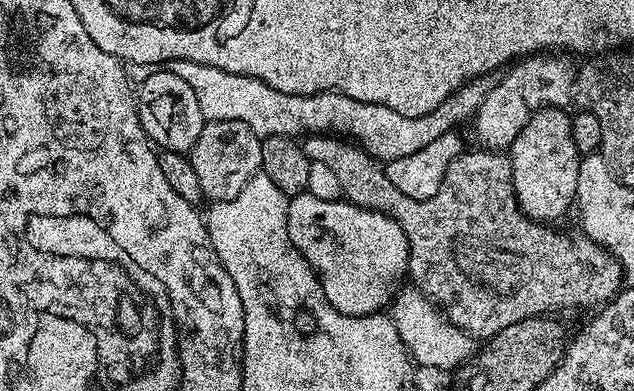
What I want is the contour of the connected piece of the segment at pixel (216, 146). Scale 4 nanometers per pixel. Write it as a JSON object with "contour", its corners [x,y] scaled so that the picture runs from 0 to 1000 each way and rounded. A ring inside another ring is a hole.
{"contour":[[[330,307],[323,315],[319,343],[312,343],[300,384],[300,407],[312,442],[312,465],[319,465],[319,486],[330,514],[375,506],[382,476],[388,476],[388,465],[394,465],[394,455],[412,437],[410,361],[412,350],[401,332],[394,332],[388,312]]]}

